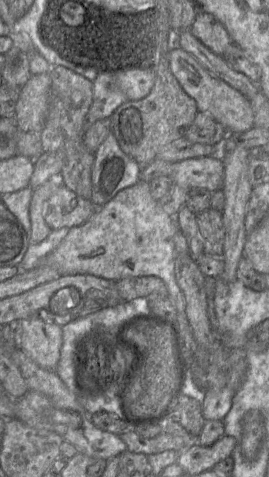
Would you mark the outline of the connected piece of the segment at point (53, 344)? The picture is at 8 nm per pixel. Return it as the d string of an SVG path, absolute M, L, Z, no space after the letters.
M39 315L16 324L18 347L40 367L55 371L63 340L62 326Z

